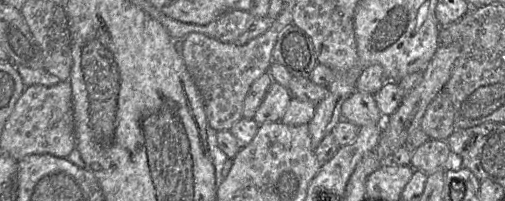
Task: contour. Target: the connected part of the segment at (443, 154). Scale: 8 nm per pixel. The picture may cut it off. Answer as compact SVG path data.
M430 139L412 153L410 166L425 174L432 174L441 168L459 169L461 156L452 154L444 140Z

